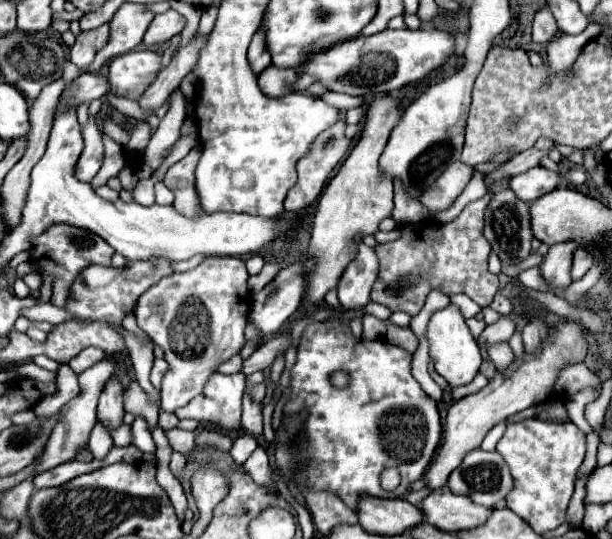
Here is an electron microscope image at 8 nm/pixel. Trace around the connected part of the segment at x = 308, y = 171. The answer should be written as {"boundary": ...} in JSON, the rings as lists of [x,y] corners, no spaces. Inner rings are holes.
{"boundary":[[[343,111],[341,117],[339,117],[339,121],[337,121],[331,129],[323,131],[323,133],[315,139],[313,149],[297,163],[299,179],[297,179],[295,187],[287,193],[285,211],[299,211],[299,209],[311,205],[311,203],[321,195],[323,185],[325,185],[327,179],[329,179],[329,173],[345,159],[345,155],[347,155],[347,151],[349,151],[349,145],[351,145],[351,141],[345,137],[345,111]]]}

